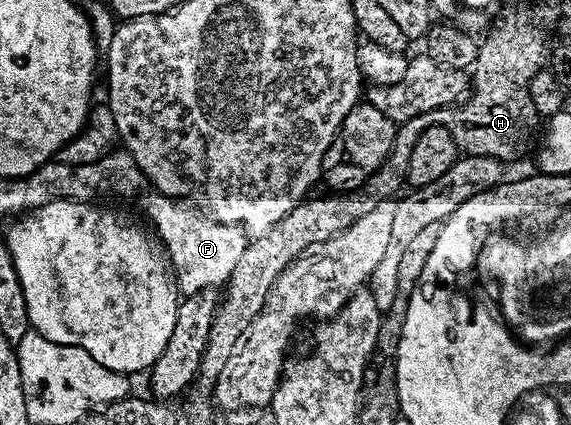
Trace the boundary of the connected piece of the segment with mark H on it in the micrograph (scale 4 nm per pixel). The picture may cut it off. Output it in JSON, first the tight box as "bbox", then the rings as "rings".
{"bbox":[198,21,548,383],"rings":[[[522,21],[522,25],[506,25],[502,33],[487,32],[484,37],[486,42],[483,40],[479,44],[478,59],[472,69],[472,92],[465,104],[449,110],[450,121],[446,119],[449,114],[446,109],[434,109],[431,113],[416,115],[416,119],[401,122],[395,128],[390,154],[360,188],[334,191],[329,194],[331,197],[311,196],[292,207],[292,211],[288,211],[284,219],[277,221],[270,229],[259,232],[255,236],[258,238],[255,241],[253,238],[247,244],[244,255],[240,255],[236,267],[232,267],[232,275],[225,283],[218,308],[214,310],[212,331],[208,331],[208,343],[204,347],[204,355],[198,368],[199,382],[213,383],[218,380],[228,359],[242,344],[242,338],[246,336],[252,319],[260,315],[268,299],[268,291],[272,283],[276,283],[284,267],[288,267],[313,245],[324,243],[352,227],[356,219],[364,219],[364,215],[368,215],[372,207],[382,201],[397,198],[403,192],[412,147],[418,136],[428,127],[446,125],[448,121],[450,134],[456,139],[459,150],[471,157],[484,155],[510,163],[513,157],[518,157],[525,151],[526,144],[530,141],[530,128],[540,121],[536,103],[532,103],[530,83],[538,73],[538,53],[548,47],[548,41],[542,38],[543,35],[541,28],[530,29],[530,21]]]}

